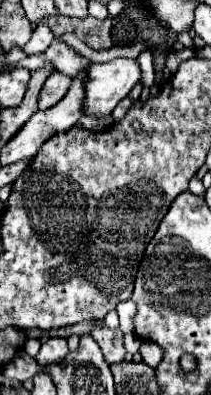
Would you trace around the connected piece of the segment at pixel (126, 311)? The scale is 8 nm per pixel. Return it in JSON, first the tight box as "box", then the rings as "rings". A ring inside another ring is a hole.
{"box":[116,299,136,333],"rings":[[[132,299],[128,301],[122,301],[116,305],[116,311],[120,315],[120,329],[124,333],[132,333],[132,317],[134,317],[134,311],[136,311],[136,305]]]}

